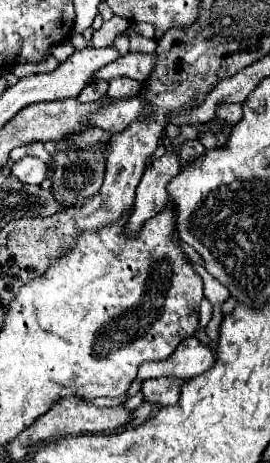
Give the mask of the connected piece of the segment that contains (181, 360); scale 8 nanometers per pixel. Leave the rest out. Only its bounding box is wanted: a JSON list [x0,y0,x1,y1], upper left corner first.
[136,337,214,381]

